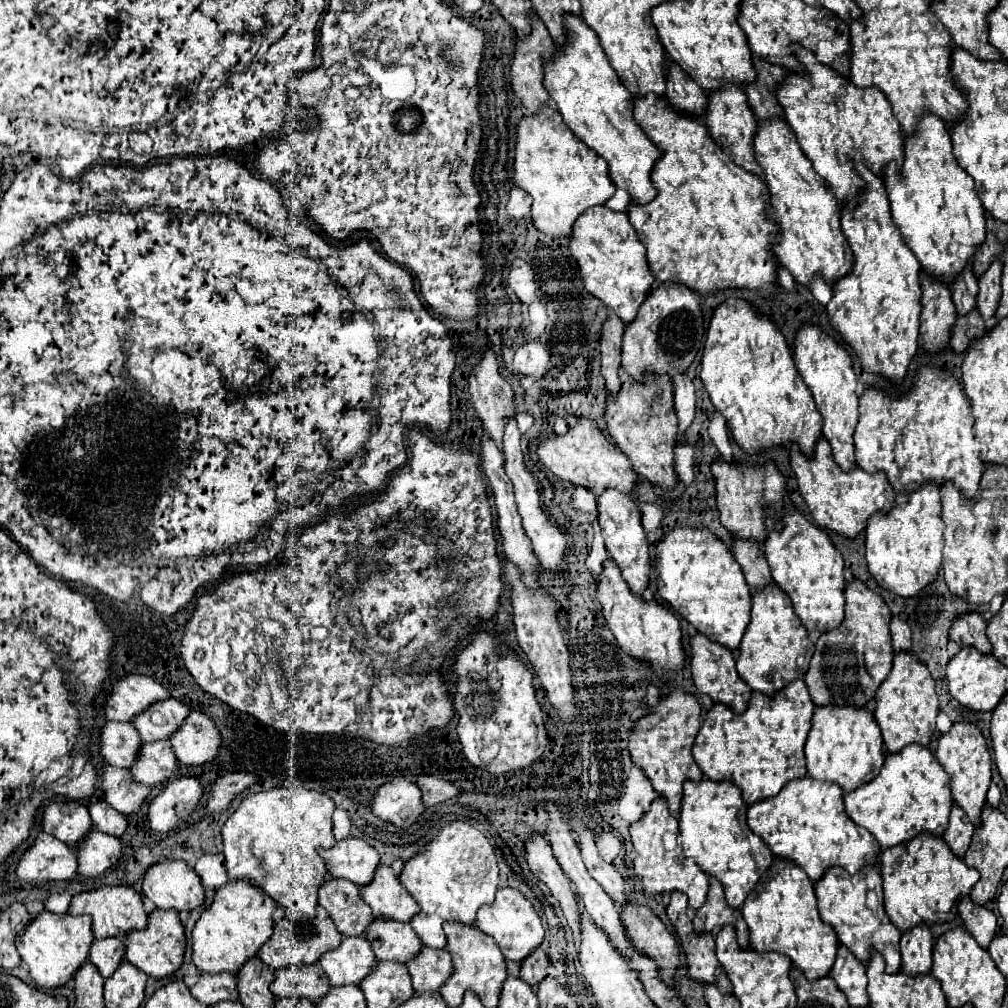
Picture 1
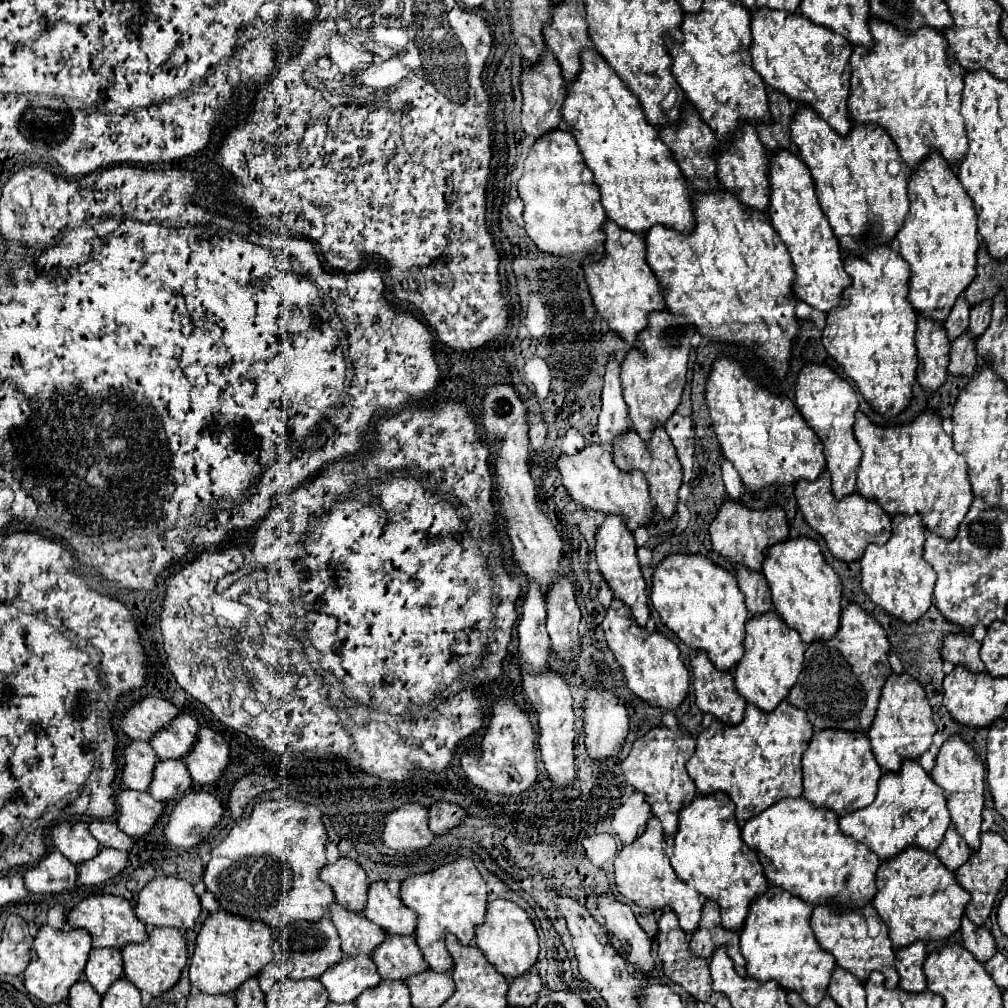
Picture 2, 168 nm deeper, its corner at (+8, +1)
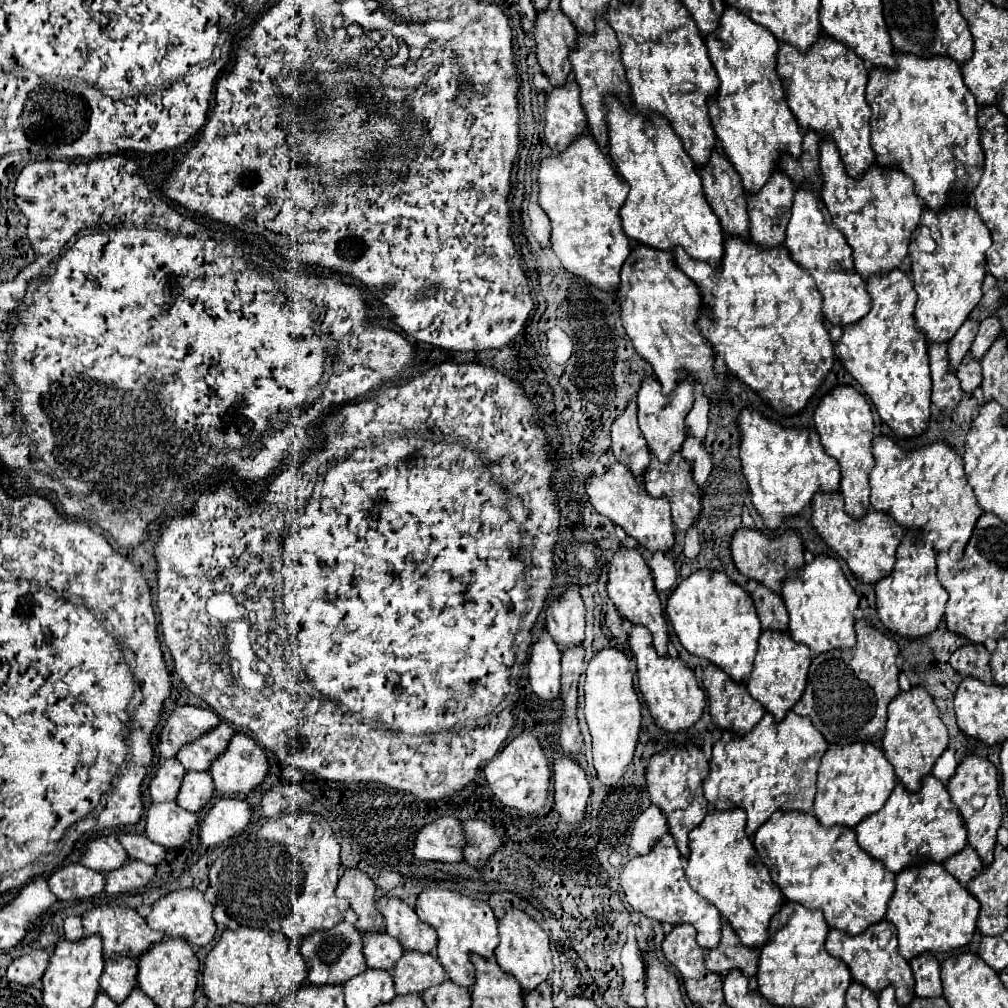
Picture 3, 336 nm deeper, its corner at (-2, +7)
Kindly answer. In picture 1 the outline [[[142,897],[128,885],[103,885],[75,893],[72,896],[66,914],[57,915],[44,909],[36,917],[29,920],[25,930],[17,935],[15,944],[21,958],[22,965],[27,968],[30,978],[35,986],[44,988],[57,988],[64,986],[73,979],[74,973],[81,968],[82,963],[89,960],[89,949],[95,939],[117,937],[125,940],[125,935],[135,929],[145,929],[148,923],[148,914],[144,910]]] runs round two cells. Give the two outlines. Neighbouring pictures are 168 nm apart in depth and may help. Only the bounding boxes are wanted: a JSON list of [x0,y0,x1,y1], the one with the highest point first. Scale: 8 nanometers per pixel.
[[67,885,148,940],[15,908,95,989]]

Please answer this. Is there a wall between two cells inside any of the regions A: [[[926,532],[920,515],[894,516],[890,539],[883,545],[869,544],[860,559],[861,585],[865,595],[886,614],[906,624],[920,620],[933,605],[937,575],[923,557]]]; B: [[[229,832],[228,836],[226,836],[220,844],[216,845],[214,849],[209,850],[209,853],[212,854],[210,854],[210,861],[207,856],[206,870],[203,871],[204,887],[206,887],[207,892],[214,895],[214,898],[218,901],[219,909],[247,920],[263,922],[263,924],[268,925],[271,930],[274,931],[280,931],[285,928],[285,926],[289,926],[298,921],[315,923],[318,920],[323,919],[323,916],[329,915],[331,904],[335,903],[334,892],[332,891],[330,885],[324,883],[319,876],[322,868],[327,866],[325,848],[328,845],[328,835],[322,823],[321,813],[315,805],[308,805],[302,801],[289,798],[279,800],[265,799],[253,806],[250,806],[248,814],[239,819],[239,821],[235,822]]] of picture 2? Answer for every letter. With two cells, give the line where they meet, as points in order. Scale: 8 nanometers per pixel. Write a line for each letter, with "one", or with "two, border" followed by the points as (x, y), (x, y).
A: one
B: one

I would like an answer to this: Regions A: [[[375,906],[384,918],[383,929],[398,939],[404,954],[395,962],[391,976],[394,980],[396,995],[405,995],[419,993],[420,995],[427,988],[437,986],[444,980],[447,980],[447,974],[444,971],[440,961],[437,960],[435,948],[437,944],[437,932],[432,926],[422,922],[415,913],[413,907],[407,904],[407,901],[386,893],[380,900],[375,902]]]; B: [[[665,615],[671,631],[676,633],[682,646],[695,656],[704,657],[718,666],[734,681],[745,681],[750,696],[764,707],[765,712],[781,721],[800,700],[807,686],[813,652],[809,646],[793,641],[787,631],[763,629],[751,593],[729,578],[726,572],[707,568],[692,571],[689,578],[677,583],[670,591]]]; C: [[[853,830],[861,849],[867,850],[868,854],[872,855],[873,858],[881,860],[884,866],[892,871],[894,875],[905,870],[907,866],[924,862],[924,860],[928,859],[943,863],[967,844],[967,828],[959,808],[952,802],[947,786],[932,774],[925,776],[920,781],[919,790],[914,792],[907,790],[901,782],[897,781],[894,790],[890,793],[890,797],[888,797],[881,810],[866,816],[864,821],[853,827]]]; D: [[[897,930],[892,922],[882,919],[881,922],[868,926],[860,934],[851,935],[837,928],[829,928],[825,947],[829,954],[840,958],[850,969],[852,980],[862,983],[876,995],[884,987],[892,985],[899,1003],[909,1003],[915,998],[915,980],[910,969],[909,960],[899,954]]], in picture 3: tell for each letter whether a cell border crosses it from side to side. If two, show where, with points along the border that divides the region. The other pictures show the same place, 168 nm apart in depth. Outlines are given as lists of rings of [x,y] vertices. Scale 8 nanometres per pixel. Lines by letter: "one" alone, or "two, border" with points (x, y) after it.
A: two, border (404, 950), (416, 949), (421, 952), (432, 952), (434, 954)
B: two, border (763, 629), (757, 639), (757, 648), (749, 675), (744, 680)
C: one
D: one

